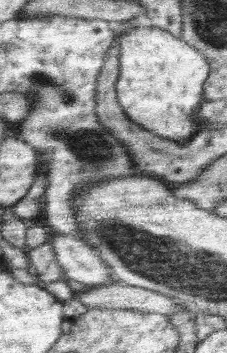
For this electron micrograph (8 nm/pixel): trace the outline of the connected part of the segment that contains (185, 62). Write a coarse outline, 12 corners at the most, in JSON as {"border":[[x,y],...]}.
{"border":[[169,32],[120,37],[127,118],[184,144],[199,131],[205,56]]}

